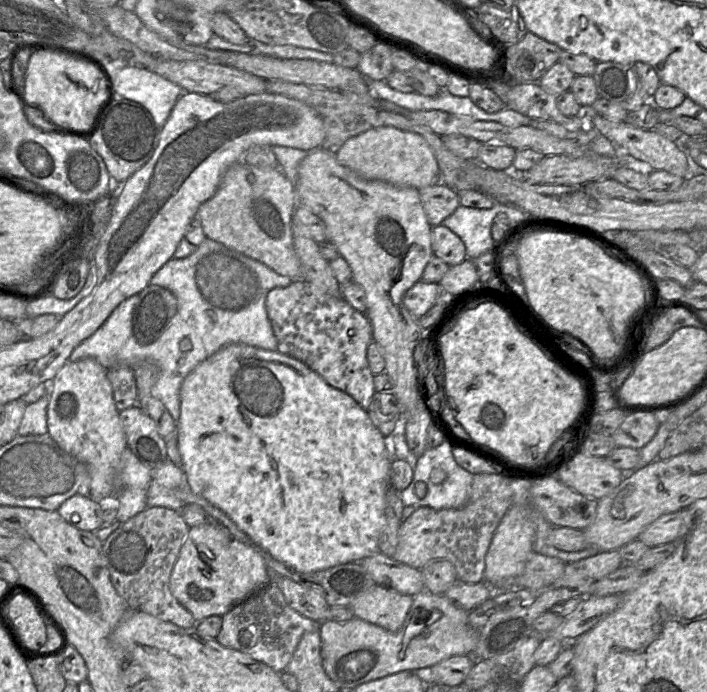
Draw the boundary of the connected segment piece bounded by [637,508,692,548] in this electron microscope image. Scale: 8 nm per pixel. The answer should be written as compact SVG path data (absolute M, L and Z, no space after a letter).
M685 508L660 516L649 524L637 539L649 548L653 548L682 538L691 526L691 513Z

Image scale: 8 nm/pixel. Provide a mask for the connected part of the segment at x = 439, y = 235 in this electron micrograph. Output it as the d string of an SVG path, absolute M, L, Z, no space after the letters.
M443 224L432 227L431 243L433 254L449 266L458 265L467 259L463 241Z

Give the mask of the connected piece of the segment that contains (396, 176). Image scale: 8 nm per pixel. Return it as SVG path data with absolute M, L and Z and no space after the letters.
M392 126L372 128L349 138L335 156L341 165L366 179L418 190L439 183L439 167L426 139L417 133Z

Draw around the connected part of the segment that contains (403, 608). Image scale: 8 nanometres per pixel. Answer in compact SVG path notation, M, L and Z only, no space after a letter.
M375 584L355 599L349 608L355 617L394 632L403 625L412 603L411 595Z

